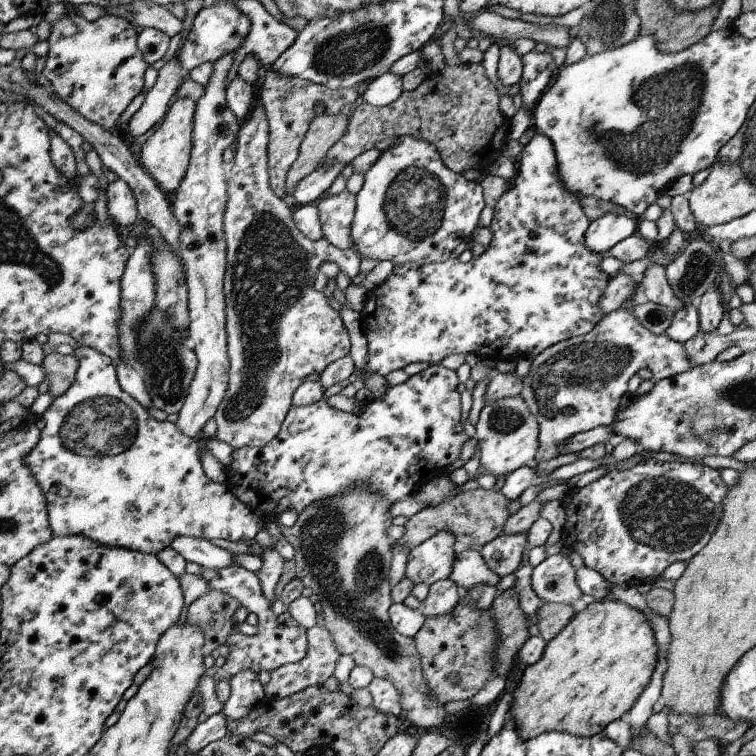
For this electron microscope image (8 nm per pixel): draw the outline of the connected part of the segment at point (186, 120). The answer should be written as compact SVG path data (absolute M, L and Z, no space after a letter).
M188 98L175 100L171 103L167 113L164 115L162 124L142 144L142 150L140 150L138 161L142 168L159 184L161 189L163 188L166 192L170 192L170 194L178 190L184 178L186 178L192 150L195 108L196 101Z

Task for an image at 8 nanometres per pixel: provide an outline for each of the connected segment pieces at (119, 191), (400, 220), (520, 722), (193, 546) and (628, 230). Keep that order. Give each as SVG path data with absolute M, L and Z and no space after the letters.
M122 179L110 183L107 188L109 218L120 226L130 226L139 217L138 200L129 184Z
M402 135L398 138L397 142L393 146L389 146L385 151L380 153L378 160L370 167L370 170L364 175L364 183L361 190L356 197L355 217L351 224L351 235L354 249L357 250L360 258L372 258L372 260L390 260L394 265L401 265L406 263L411 264L428 264L428 263L441 263L450 258L452 250L462 244L462 242L468 242L472 237L472 232L478 227L478 219L480 218L480 212L484 210L486 206L484 200L484 191L480 185L480 182L468 180L464 175L455 173L452 169L446 166L446 163L439 155L434 143L418 139L415 136Z
M608 597L601 600L588 600L590 604L581 603L578 612L574 618L554 637L547 641L542 658L536 664L527 666L521 677L518 687L513 692L511 707L508 710L509 717L513 719L518 736L523 741L533 739L544 733L556 731L559 733L568 733L575 737L591 737L601 733L606 726L618 718L625 718L628 711L634 706L638 696L644 692L644 689L650 682L650 677L656 662L658 660L658 647L654 638L654 631L649 621L638 610L631 608L623 601Z
M180 537L174 540L171 547L187 562L196 562L204 569L225 569L235 565L234 556L237 554L212 544L208 539Z
M618 212L606 213L588 222L585 232L585 247L599 255L608 254L609 250L621 240L637 232L638 223Z

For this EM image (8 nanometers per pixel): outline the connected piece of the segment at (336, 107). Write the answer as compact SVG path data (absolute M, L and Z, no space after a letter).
M264 70L257 90L257 99L262 102L269 122L267 148L269 185L278 198L287 199L285 188L287 172L299 157L299 148L309 124L320 115L337 115L344 106L356 105L360 101L360 95L356 87L330 90L324 85L306 79L286 77L274 71Z

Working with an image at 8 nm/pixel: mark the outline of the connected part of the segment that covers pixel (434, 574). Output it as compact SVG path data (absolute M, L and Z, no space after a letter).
M453 532L434 533L428 540L410 549L405 577L414 583L427 585L448 579L457 554Z

